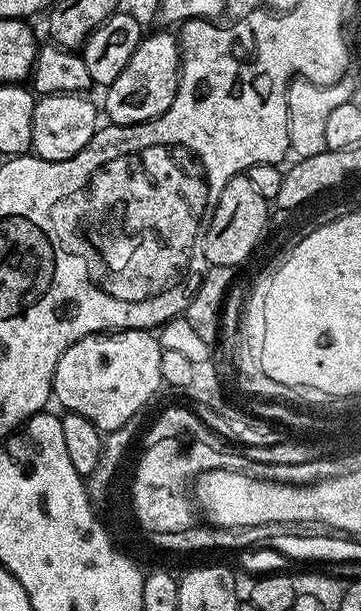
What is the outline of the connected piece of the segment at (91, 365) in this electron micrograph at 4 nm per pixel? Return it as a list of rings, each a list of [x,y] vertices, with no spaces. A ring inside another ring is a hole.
[[[117,329],[115,331],[105,331],[103,333],[91,333],[88,337],[78,339],[71,345],[68,350],[58,359],[58,367],[52,376],[52,397],[61,405],[61,410],[77,413],[86,419],[90,419],[90,423],[94,423],[94,427],[103,431],[105,434],[113,433],[118,427],[122,427],[122,423],[133,420],[137,415],[136,412],[162,389],[162,349],[160,348],[160,338],[155,332],[146,329]]]

